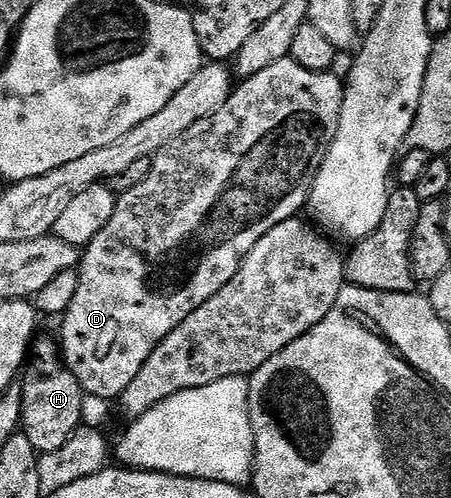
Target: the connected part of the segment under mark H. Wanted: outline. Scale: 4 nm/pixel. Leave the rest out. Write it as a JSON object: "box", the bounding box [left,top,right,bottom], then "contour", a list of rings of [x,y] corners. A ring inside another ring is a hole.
{"box":[21,336,85,455],"contour":[[[39,336],[32,342],[24,380],[24,384],[21,384],[23,392],[21,433],[29,436],[29,444],[33,444],[39,455],[57,452],[59,448],[64,448],[84,421],[82,418],[85,395],[77,376],[73,376],[73,372],[69,372],[69,368],[64,364],[61,346],[56,339],[54,342],[51,338]]]}

